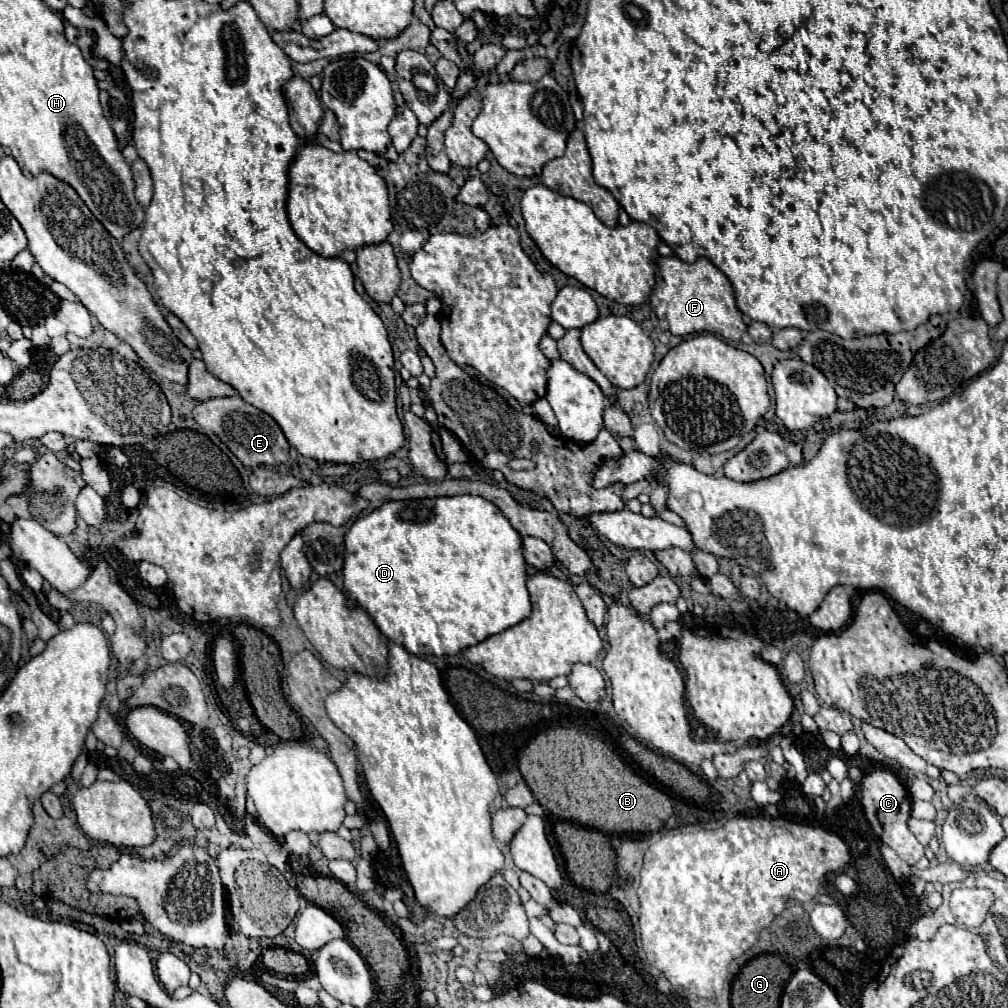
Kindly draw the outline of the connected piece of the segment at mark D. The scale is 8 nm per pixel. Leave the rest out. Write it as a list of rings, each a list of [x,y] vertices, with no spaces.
[[[458,495],[458,497],[434,497],[434,499],[416,499],[416,501],[388,501],[382,507],[374,509],[370,515],[358,517],[354,525],[346,531],[344,535],[344,589],[346,589],[346,605],[350,609],[364,609],[374,625],[380,629],[380,633],[396,643],[404,645],[406,651],[418,655],[418,657],[442,657],[442,655],[456,655],[472,645],[478,645],[490,635],[502,633],[508,627],[518,625],[524,621],[530,611],[530,597],[526,589],[526,563],[522,557],[522,543],[520,543],[520,533],[512,529],[508,519],[500,513],[500,509],[474,495]]]

